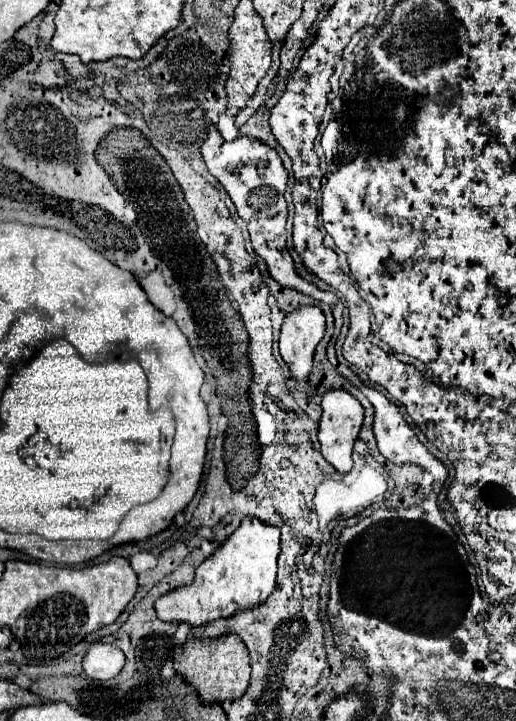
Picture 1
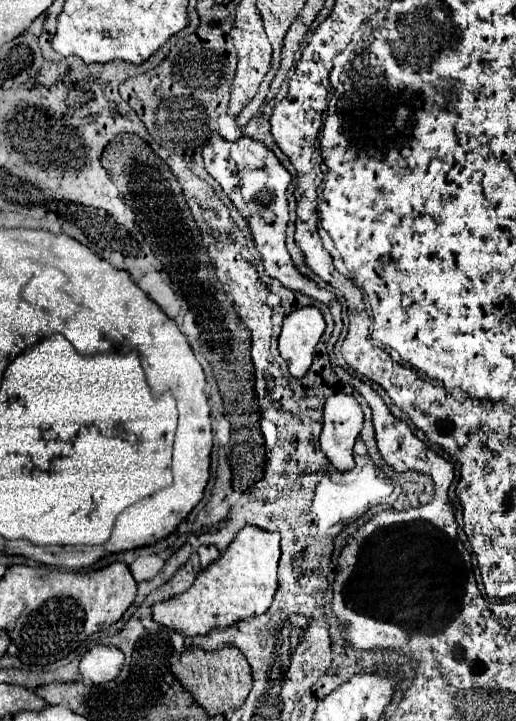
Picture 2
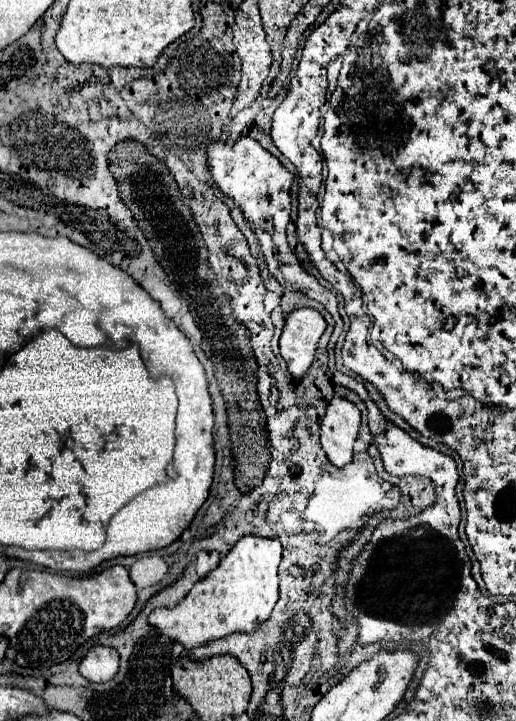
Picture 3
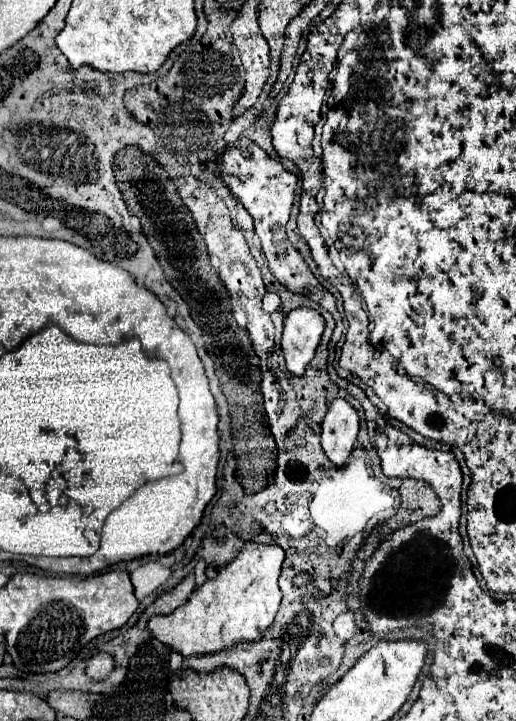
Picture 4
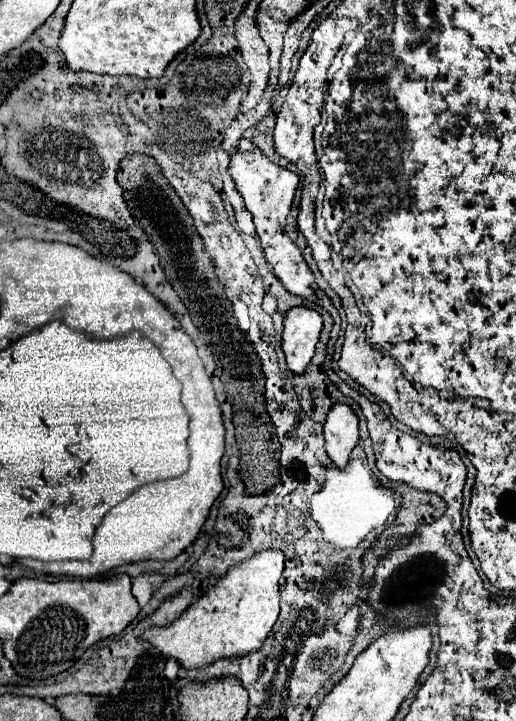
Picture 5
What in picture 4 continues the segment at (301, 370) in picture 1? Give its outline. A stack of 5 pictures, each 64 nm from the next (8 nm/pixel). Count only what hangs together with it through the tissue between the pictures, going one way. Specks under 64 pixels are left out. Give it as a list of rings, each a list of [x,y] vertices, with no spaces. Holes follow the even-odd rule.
[[[296,308],[284,318],[282,352],[290,374],[302,376],[324,332],[324,318],[312,308]]]

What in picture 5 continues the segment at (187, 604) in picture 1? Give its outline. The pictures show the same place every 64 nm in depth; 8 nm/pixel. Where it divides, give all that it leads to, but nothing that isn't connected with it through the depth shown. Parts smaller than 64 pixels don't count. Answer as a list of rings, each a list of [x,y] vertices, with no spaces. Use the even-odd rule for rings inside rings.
[[[264,550],[228,568],[216,584],[208,586],[168,626],[152,626],[144,632],[164,656],[176,658],[186,668],[200,668],[218,658],[236,658],[262,646],[280,612],[278,580],[284,568],[280,550]]]

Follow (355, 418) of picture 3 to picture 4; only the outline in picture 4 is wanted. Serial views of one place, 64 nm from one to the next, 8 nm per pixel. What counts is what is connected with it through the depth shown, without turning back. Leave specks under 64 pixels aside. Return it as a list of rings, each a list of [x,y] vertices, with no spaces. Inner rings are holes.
[[[334,400],[322,422],[322,448],[326,456],[344,466],[358,436],[358,412],[346,400]]]

